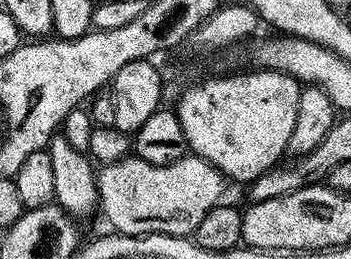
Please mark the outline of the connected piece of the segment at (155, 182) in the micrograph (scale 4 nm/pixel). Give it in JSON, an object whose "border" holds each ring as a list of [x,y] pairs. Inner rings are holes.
{"border":[[[130,154],[97,172],[99,212],[109,219],[112,231],[123,236],[189,238],[196,233],[199,222],[222,203],[224,183],[221,171],[202,156],[187,154],[179,162],[155,166]]]}

